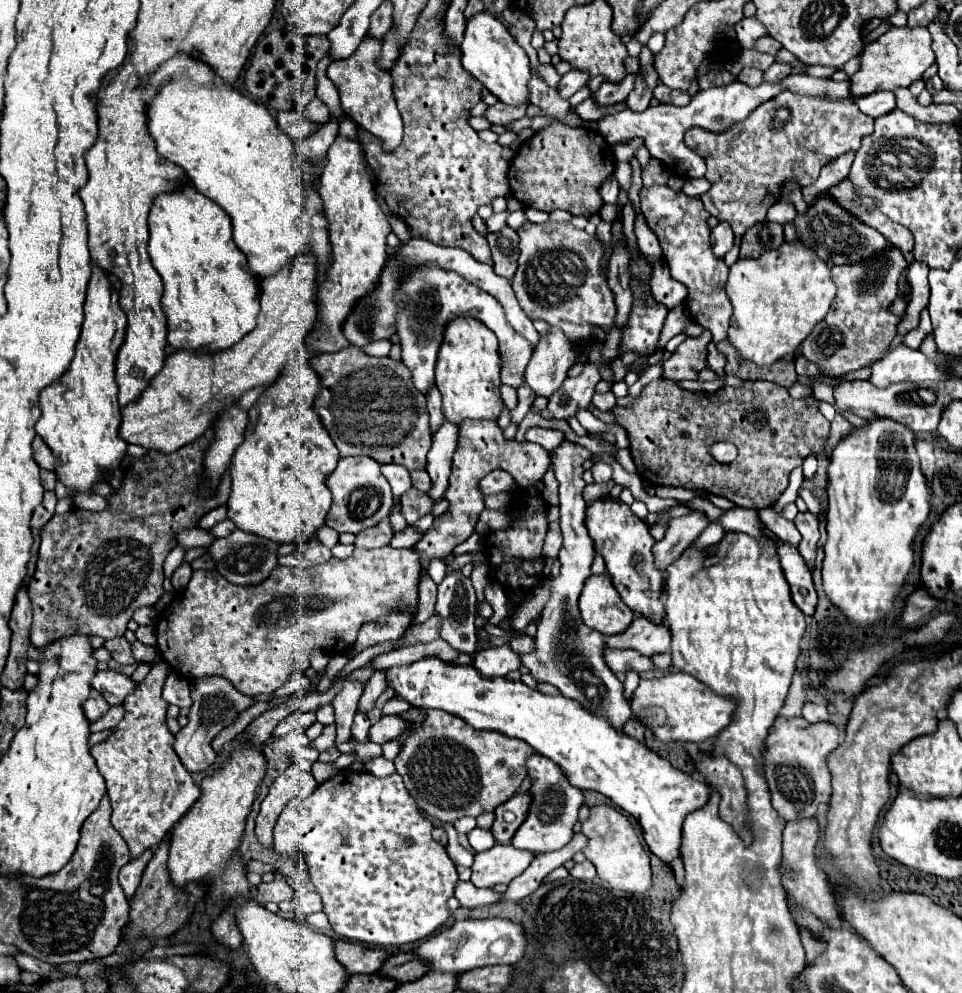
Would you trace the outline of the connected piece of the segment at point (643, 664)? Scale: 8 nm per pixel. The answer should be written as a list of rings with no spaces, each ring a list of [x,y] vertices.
[[[604,647],[604,661],[614,673],[618,673],[618,671],[624,671],[624,673],[626,671],[638,671],[638,673],[642,673],[642,671],[648,671],[648,669],[658,671],[658,667],[654,667],[654,663],[648,657],[644,657],[644,655],[640,655],[632,649]]]

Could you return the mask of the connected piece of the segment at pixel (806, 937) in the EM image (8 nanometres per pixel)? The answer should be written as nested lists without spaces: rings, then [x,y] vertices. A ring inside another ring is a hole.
[[[798,927],[800,931],[800,939],[802,939],[802,945],[804,945],[804,951],[806,951],[806,965],[810,965],[816,957],[820,957],[826,949],[826,941],[822,941],[820,937],[816,937],[810,929],[806,927]]]

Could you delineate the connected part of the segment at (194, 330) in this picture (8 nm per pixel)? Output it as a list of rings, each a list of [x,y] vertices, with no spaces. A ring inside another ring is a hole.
[[[186,185],[154,199],[148,225],[148,253],[164,281],[162,307],[168,319],[168,343],[174,349],[226,349],[256,327],[258,281],[232,241],[230,215],[218,203]]]

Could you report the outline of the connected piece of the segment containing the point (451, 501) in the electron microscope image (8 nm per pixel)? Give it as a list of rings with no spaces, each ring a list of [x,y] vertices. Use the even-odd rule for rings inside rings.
[[[464,419],[460,425],[458,433],[458,449],[454,453],[454,463],[452,463],[452,473],[450,473],[450,483],[444,493],[444,499],[448,501],[448,511],[442,513],[440,517],[434,519],[434,525],[424,533],[422,541],[418,541],[414,547],[420,553],[422,569],[428,569],[428,561],[432,557],[444,557],[448,551],[452,551],[456,545],[466,541],[478,523],[480,513],[484,511],[484,493],[480,491],[480,481],[494,469],[502,469],[514,477],[514,481],[520,487],[530,487],[538,479],[544,477],[548,465],[550,465],[550,455],[544,447],[538,443],[530,441],[516,441],[516,439],[504,439],[500,437],[502,429],[498,421],[470,421]]]

